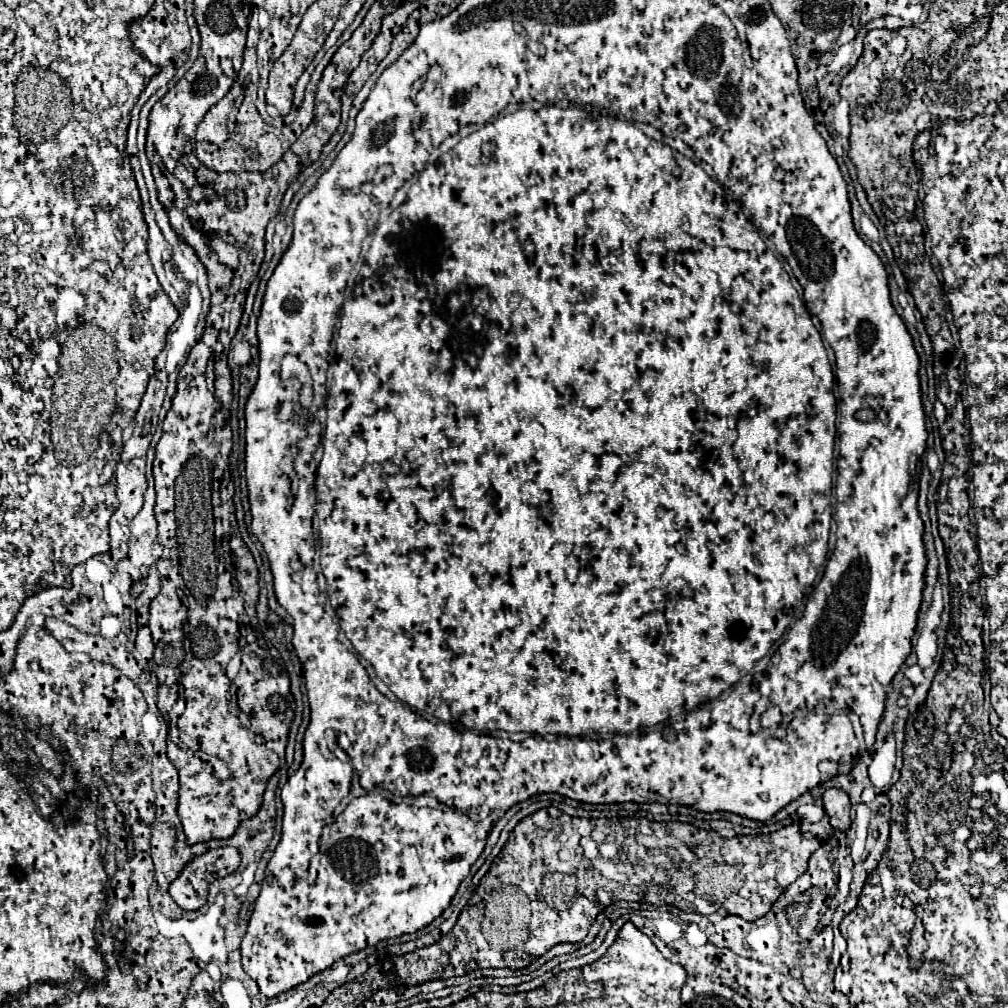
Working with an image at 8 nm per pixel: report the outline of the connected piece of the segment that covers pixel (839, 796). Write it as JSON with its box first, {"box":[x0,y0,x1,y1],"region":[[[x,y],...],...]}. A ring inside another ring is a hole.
{"box":[823,788,851,830],"region":[[[829,788],[823,792],[823,804],[825,812],[831,818],[831,826],[835,830],[847,830],[851,826],[849,820],[849,810],[851,810],[851,800],[845,790],[841,788]]]}

